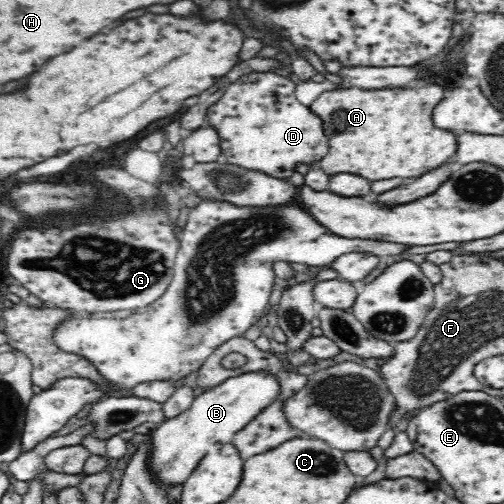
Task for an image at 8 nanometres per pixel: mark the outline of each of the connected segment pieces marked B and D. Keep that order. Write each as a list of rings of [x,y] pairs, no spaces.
[[[270,371],[245,373],[224,380],[219,386],[196,396],[191,408],[179,416],[167,419],[150,435],[153,437],[149,468],[157,474],[166,488],[184,484],[190,472],[204,458],[208,448],[216,443],[231,442],[233,436],[248,426],[260,412],[264,412],[281,392],[280,381]]]
[[[252,72],[230,84],[224,96],[208,108],[208,124],[218,130],[228,164],[290,178],[298,164],[310,165],[326,156],[328,138],[322,119],[296,100],[294,84],[274,72]]]

